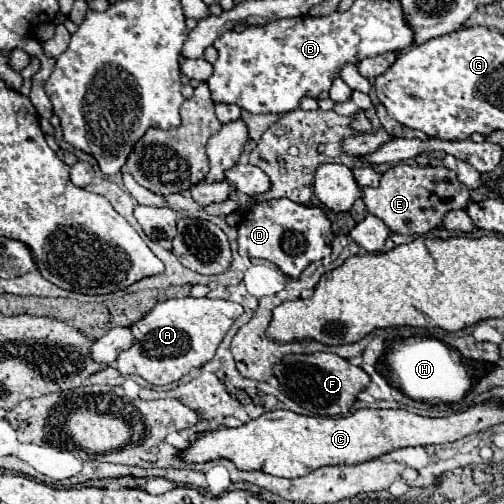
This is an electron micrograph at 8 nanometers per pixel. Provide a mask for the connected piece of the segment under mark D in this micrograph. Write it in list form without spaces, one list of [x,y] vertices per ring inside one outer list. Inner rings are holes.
[[[271,199],[255,203],[237,225],[239,251],[275,263],[285,275],[299,277],[301,271],[317,259],[331,255],[331,221],[319,207],[307,207],[289,199]]]

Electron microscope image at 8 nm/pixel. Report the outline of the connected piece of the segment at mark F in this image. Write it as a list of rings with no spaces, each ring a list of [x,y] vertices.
[[[291,353],[285,355],[275,367],[273,373],[279,381],[281,391],[299,403],[303,409],[311,411],[313,415],[349,415],[351,405],[357,399],[357,393],[369,385],[369,375],[361,369],[351,365],[347,359],[335,353]]]

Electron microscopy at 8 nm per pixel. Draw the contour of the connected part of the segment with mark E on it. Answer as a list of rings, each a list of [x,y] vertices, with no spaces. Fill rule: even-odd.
[[[397,163],[381,175],[379,187],[363,187],[363,201],[367,211],[379,217],[393,233],[401,235],[425,235],[433,227],[441,225],[441,219],[451,209],[465,209],[469,203],[469,191],[457,179],[457,173],[447,167],[421,167]]]

